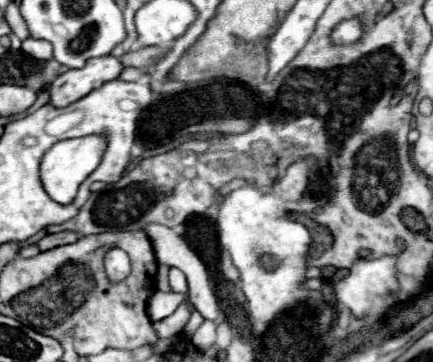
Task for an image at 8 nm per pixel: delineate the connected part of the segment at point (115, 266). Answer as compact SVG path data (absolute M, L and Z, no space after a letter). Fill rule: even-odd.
M118 247L110 249L104 257L104 267L106 267L106 275L112 283L118 283L122 279L126 279L130 275L130 259L124 251L120 251Z

